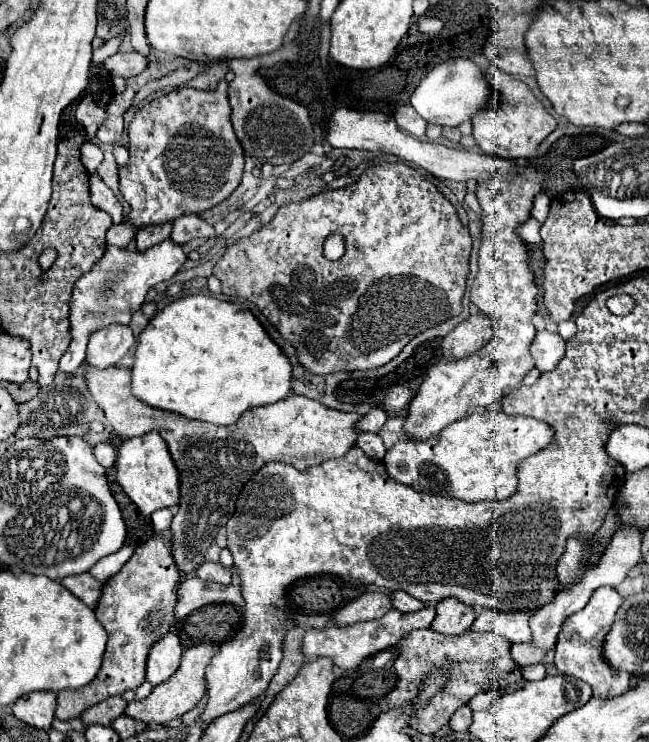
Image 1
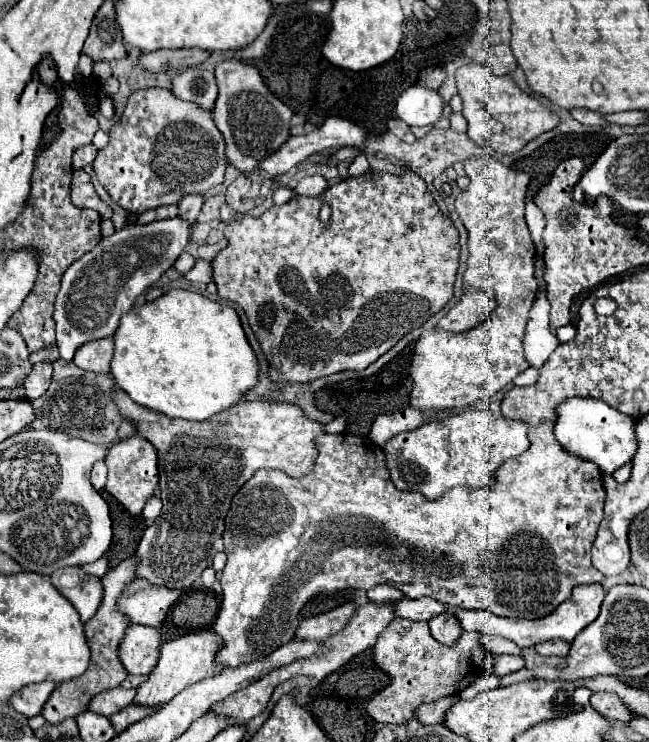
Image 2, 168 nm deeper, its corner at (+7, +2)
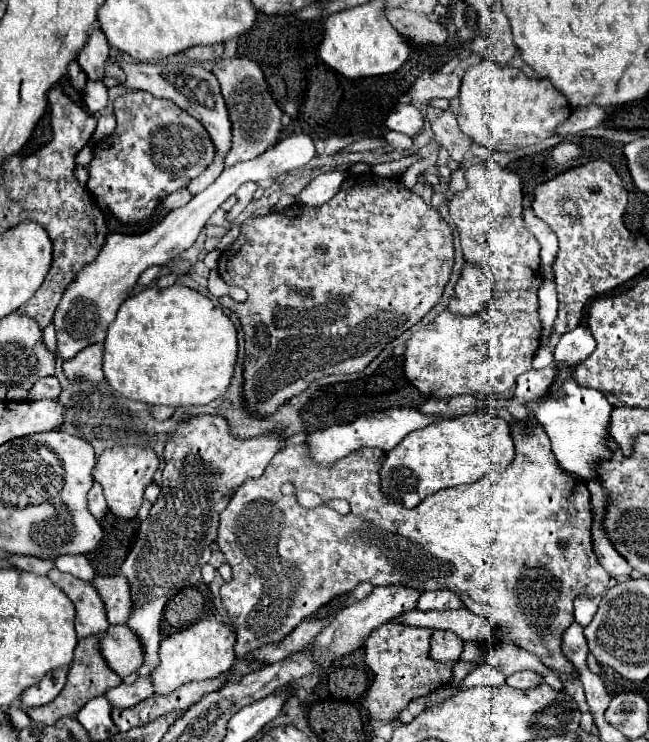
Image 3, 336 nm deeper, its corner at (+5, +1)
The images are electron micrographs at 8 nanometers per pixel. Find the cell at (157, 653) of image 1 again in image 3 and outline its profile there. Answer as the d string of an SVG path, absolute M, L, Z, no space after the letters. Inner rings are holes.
M110 625L100 637L100 653L114 673L126 677L142 665L142 645L126 625Z

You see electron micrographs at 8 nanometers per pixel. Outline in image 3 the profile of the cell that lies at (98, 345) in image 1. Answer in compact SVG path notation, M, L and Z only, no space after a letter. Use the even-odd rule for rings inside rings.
M94 343L76 357L64 361L62 365L66 379L70 381L92 381L98 383L104 379L102 373L102 343Z

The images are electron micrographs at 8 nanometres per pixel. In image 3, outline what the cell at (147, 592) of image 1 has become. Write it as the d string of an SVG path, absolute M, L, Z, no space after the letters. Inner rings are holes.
M86 637L86 639L80 639L74 649L74 661L70 665L68 681L66 681L62 693L54 701L50 701L50 705L30 707L30 709L26 709L26 713L36 723L54 725L62 717L74 717L86 705L86 701L90 701L92 697L104 695L108 689L112 689L114 685L120 685L120 683L122 683L122 679L114 671L110 671L108 665L98 655L98 637Z

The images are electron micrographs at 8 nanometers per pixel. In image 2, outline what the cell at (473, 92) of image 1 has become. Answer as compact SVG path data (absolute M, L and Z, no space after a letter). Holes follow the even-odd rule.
M416 84L400 94L396 102L396 116L410 126L430 126L440 120L444 106L446 102L440 90Z

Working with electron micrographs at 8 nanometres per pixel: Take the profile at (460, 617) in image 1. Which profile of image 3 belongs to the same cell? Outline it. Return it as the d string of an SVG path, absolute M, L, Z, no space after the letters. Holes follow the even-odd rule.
M434 631L430 641L430 657L434 661L458 661L464 641L450 631Z

